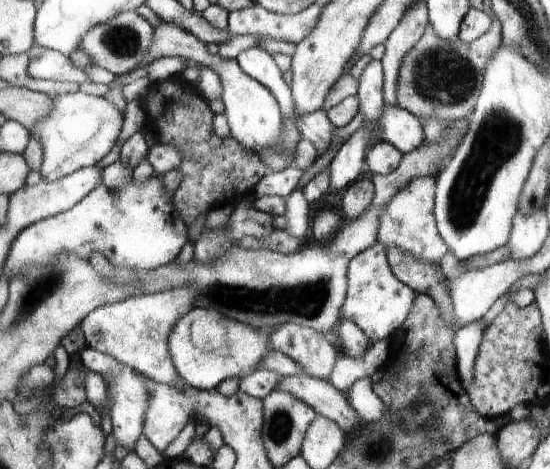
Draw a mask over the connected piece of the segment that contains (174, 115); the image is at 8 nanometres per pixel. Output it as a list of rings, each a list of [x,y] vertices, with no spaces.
[[[187,77],[183,78],[168,78],[162,83],[152,85],[149,92],[142,98],[144,109],[147,116],[151,117],[156,122],[156,132],[160,136],[162,144],[170,145],[170,147],[178,147],[184,153],[184,159],[180,163],[180,170],[183,174],[183,179],[180,187],[176,189],[172,197],[174,207],[180,213],[182,220],[186,224],[194,223],[200,215],[204,215],[208,209],[222,201],[224,195],[236,195],[238,189],[252,189],[254,185],[258,185],[269,173],[269,168],[262,165],[258,155],[246,147],[242,147],[242,143],[238,143],[238,139],[228,138],[220,139],[214,134],[212,129],[212,121],[214,119],[213,109],[209,107],[209,103],[204,97],[197,93],[192,86],[191,80]]]

